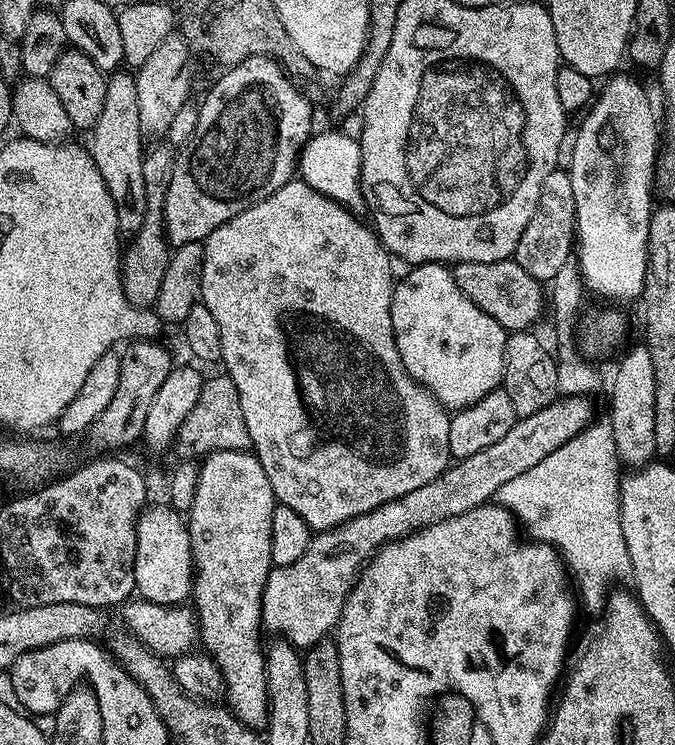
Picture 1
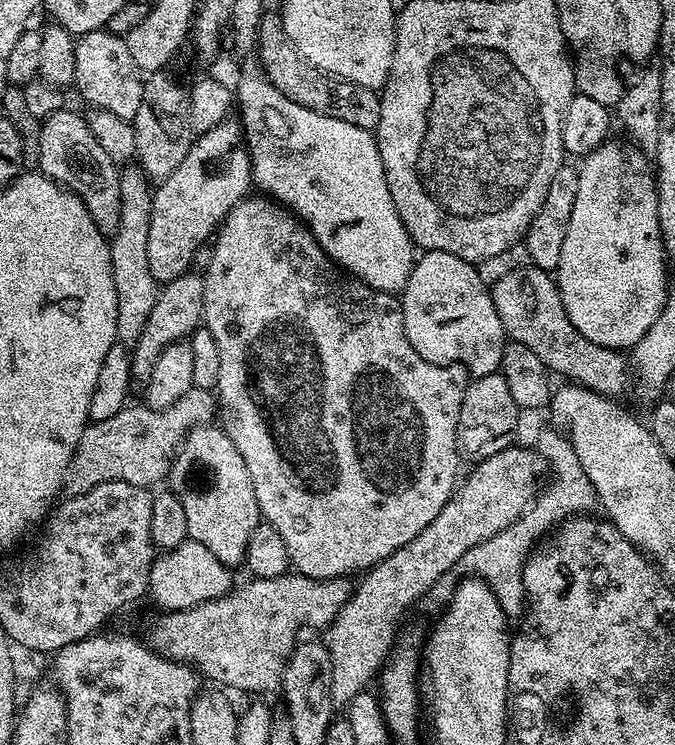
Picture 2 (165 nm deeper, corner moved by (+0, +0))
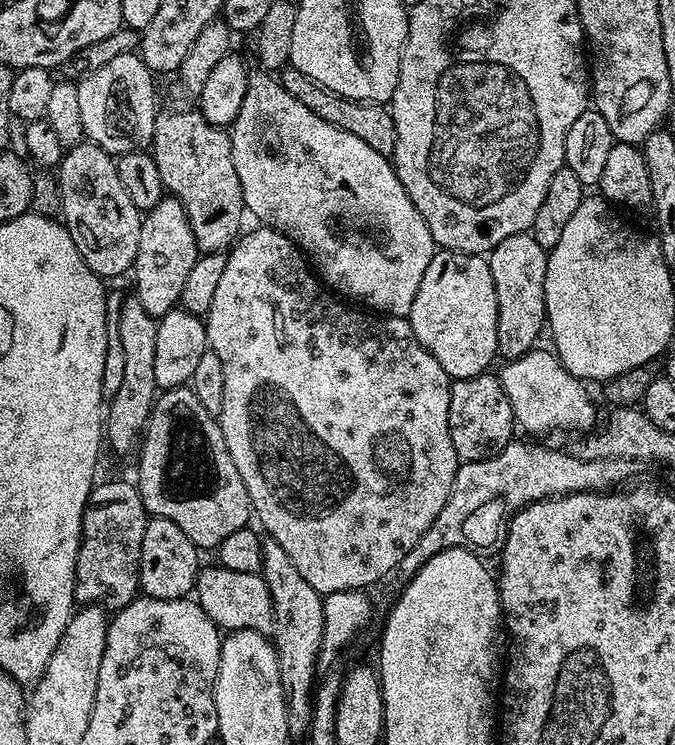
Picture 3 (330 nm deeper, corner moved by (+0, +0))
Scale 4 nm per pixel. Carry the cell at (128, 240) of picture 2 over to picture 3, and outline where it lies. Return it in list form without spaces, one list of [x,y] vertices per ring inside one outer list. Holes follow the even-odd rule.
[[[135,298],[125,299],[120,305],[119,314],[116,325],[118,338],[122,338],[122,355],[126,367],[118,386],[118,394],[111,396],[106,404],[106,444],[116,452],[130,447],[132,443],[135,445],[141,439],[158,395],[154,382],[154,353],[158,343],[157,317],[146,314],[146,310],[142,310],[142,302]]]

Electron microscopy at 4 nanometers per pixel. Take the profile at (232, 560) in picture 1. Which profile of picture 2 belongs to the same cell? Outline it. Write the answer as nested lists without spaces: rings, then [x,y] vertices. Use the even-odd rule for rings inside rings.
[[[204,424],[190,429],[172,458],[166,484],[186,509],[189,537],[202,542],[229,570],[239,569],[244,562],[246,542],[250,542],[250,534],[254,534],[262,517],[258,498],[254,498],[250,470],[246,470],[238,446],[230,442],[223,427]]]

